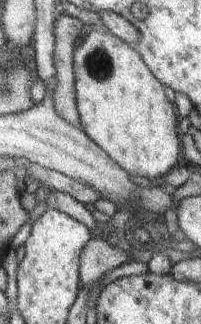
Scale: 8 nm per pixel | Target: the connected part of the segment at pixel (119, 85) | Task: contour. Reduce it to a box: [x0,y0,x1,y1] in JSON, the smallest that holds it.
[74,28,181,181]

